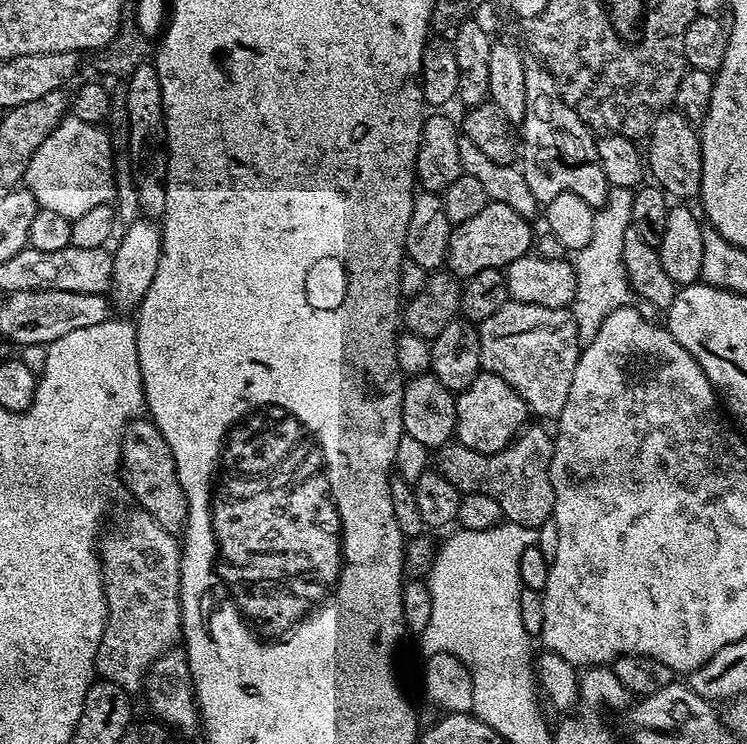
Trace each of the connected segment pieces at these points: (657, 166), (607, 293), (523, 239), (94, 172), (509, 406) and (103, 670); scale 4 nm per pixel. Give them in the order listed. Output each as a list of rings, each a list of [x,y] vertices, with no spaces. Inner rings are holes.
[[[668,109],[651,124],[646,143],[646,168],[651,179],[673,199],[695,199],[699,195],[702,178],[701,144],[695,125],[675,109]]]
[[[611,187],[603,206],[593,213],[586,244],[573,257],[575,294],[570,311],[575,319],[581,347],[594,340],[602,322],[614,310],[627,307],[631,303],[632,291],[625,276],[625,264],[621,260],[626,230],[631,227],[632,208],[633,189]]]
[[[489,200],[486,206],[482,206],[482,210],[478,210],[478,214],[474,214],[474,218],[466,218],[466,222],[455,225],[451,229],[447,250],[447,271],[457,278],[467,278],[478,274],[478,270],[490,270],[491,268],[503,270],[510,262],[529,255],[534,248],[534,231],[532,232],[528,223],[530,223],[529,217],[518,214],[518,210],[510,210],[506,202]]]
[[[69,115],[38,146],[24,180],[40,208],[54,210],[54,214],[73,221],[94,210],[94,206],[113,199],[116,176],[112,173],[112,144],[104,130],[99,124],[82,122],[77,116]]]
[[[481,371],[456,396],[456,435],[459,443],[482,454],[502,450],[529,423],[530,413],[526,402],[502,378],[492,372]]]
[[[135,510],[121,524],[105,531],[98,540],[100,573],[104,579],[104,597],[108,619],[104,636],[96,651],[96,676],[109,680],[129,694],[141,691],[150,666],[163,652],[168,652],[181,639],[180,627],[180,553],[182,544],[173,533],[167,532],[154,518]]]

